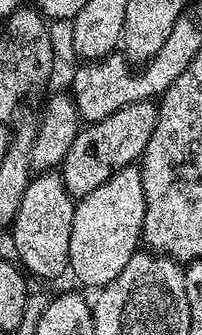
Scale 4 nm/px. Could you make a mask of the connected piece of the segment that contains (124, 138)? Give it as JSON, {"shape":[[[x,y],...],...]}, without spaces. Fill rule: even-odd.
{"shape":[[[152,100],[136,101],[102,121],[86,124],[75,135],[75,143],[71,143],[71,151],[59,166],[59,172],[69,194],[75,199],[86,197],[95,187],[107,183],[111,175],[120,169],[128,169],[140,162],[143,151],[147,147],[147,139],[151,139],[151,131],[155,131],[157,122],[157,105]]]}

